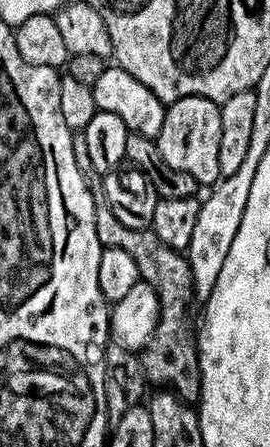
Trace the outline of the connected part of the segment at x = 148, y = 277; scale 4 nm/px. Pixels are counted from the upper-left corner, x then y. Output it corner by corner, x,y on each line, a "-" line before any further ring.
84,133
73,135
73,151
75,164
83,172
83,180
93,197
95,204
95,232
99,236
102,247
118,246
123,252
135,259
139,267
141,281
155,288
159,300
159,320
155,324
155,332
151,332
151,340
139,351
141,367
145,373
146,383
150,387
171,390
181,402
200,403
201,373
199,372
199,356
197,355
197,339
195,326
189,323
189,302
194,301
193,277
189,267
189,259
182,251
167,248
159,236
150,228
148,230
132,230
119,220
115,220
115,212
111,212
111,204
107,204
105,179
91,164
91,155
87,153

